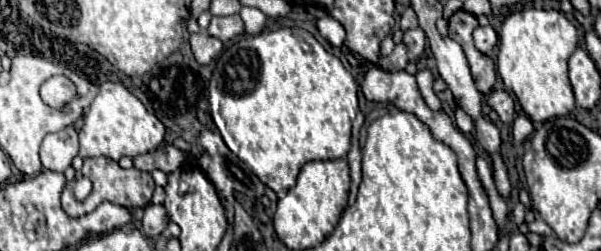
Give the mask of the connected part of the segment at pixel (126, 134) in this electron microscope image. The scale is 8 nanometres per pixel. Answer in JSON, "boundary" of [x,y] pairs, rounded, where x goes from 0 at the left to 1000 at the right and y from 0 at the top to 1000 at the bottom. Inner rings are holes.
{"boundary":[[[175,327],[165,351],[155,414],[138,454],[138,510],[131,526],[131,622],[138,633],[158,622],[178,622],[185,637],[198,637],[205,622],[225,629],[265,590],[271,550],[275,502],[258,454],[248,454],[205,335]]]}

